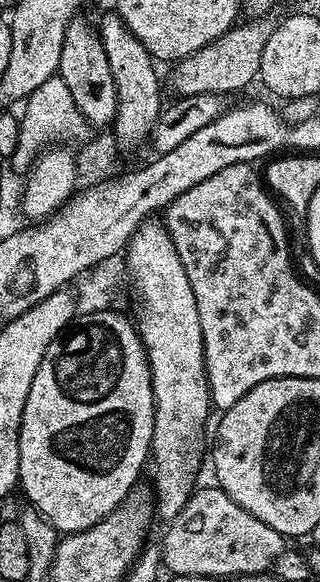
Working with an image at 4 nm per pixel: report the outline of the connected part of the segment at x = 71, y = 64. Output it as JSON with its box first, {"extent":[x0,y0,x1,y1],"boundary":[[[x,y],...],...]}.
{"extent":[59,19,117,128],"boundary":[[[74,19],[65,26],[63,37],[63,53],[59,53],[59,78],[71,89],[71,97],[79,113],[89,122],[90,128],[108,128],[117,116],[117,94],[111,77],[111,65],[107,65],[107,53],[103,53],[103,45],[94,28],[81,20]]]}

